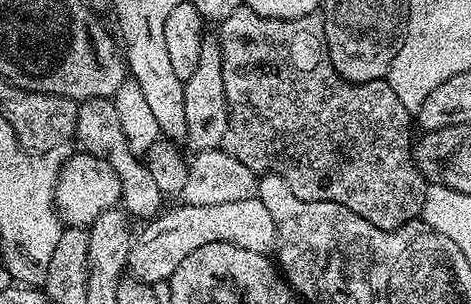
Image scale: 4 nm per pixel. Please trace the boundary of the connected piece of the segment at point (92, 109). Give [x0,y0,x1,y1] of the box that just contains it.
[74,99,164,222]

